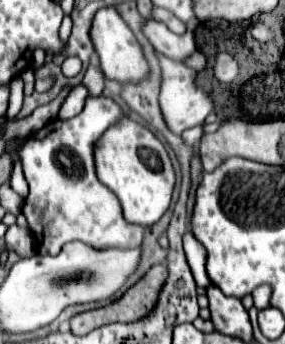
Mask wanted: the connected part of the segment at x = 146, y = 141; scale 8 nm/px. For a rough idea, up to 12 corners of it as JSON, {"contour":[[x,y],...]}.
{"contour":[[123,119],[97,141],[99,181],[129,223],[169,209],[175,169],[147,127]]}

